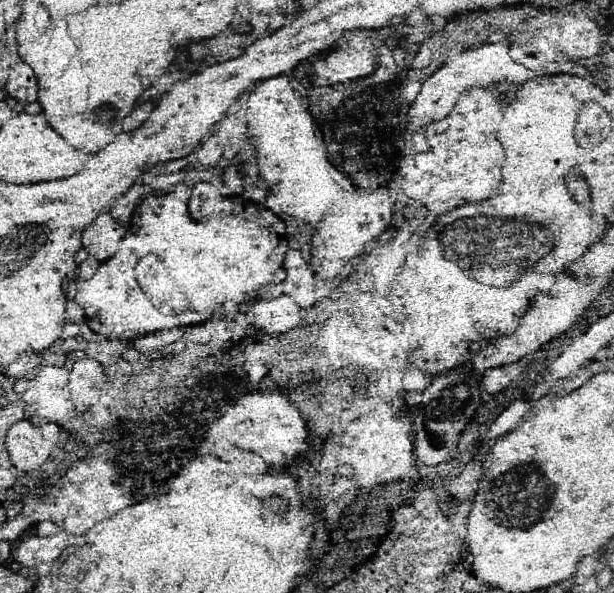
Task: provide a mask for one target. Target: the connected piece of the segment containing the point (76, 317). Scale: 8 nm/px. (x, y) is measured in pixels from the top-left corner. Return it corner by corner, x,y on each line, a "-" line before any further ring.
69,301
69,303
67,303
67,319
69,319
69,323
73,323
73,325
77,325
77,327
83,323
81,307
79,307
75,301

